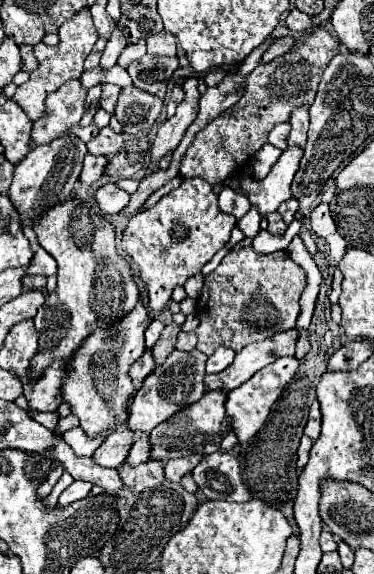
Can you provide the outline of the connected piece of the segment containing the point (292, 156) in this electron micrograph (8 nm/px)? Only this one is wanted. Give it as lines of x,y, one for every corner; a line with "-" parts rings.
288,147
262,181
254,181
252,177
244,177
240,181
240,191
250,201
250,205
258,209
260,215
276,211
282,201
292,197
290,185
294,173
298,171
300,157
302,151
298,147

